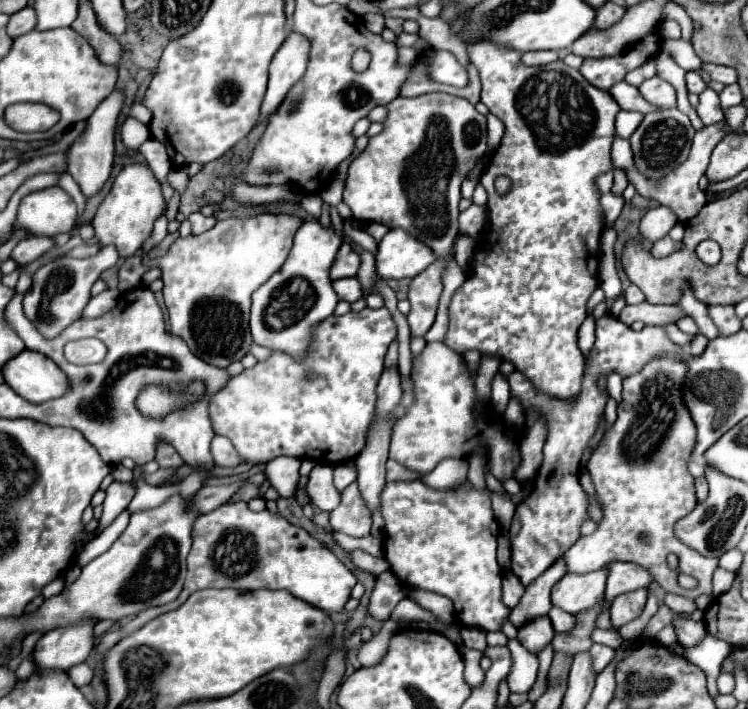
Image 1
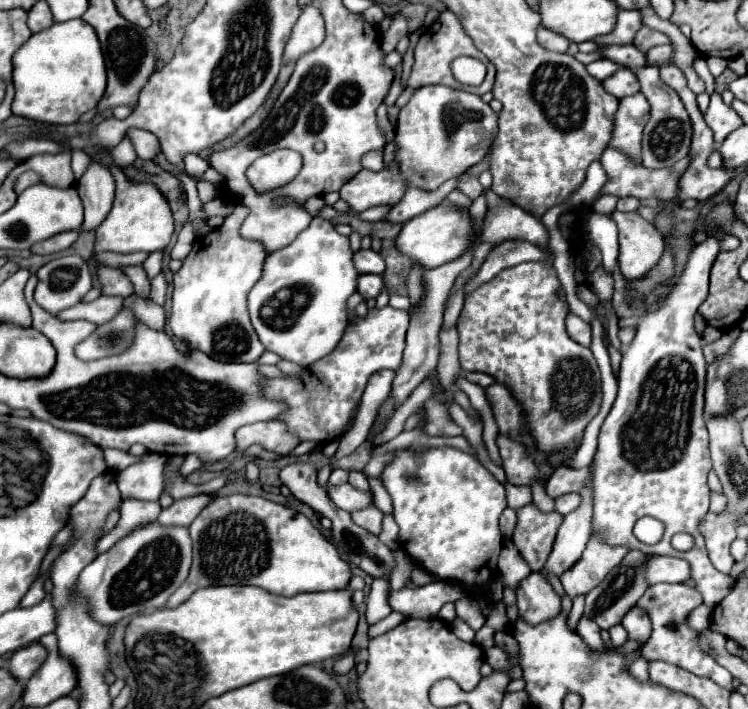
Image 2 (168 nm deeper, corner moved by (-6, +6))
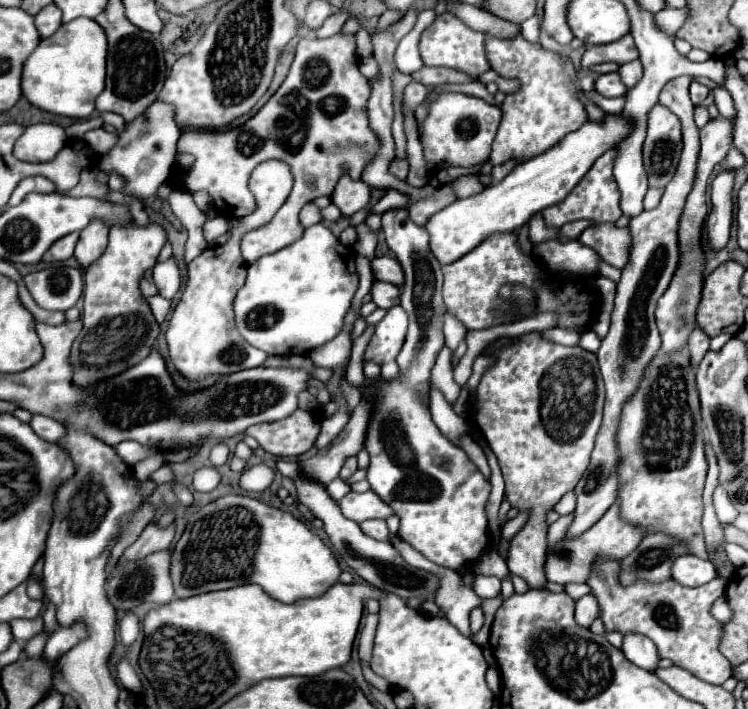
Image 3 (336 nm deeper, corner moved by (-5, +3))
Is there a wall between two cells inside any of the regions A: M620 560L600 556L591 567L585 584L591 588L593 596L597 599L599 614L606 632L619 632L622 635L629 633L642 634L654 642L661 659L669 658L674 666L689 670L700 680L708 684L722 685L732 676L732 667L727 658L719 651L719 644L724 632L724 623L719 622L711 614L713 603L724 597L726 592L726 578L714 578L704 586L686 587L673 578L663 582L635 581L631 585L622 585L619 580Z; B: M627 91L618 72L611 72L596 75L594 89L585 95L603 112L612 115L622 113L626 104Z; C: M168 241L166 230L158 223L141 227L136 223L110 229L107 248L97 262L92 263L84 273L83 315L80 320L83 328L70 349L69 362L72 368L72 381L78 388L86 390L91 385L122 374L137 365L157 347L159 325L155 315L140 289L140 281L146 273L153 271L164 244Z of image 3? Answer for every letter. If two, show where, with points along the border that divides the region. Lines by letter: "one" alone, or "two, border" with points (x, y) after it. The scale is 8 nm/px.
A: one
B: two, border (593, 89), (606, 97), (625, 95)
C: one

